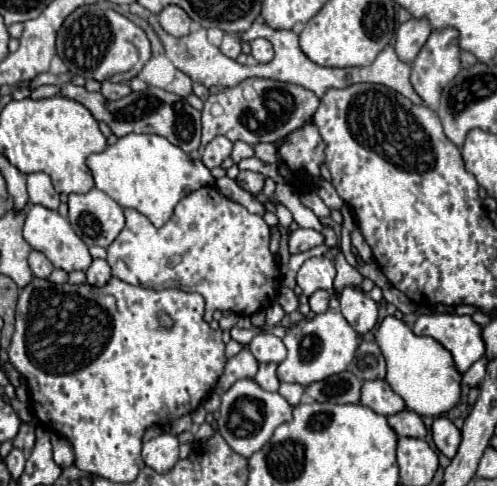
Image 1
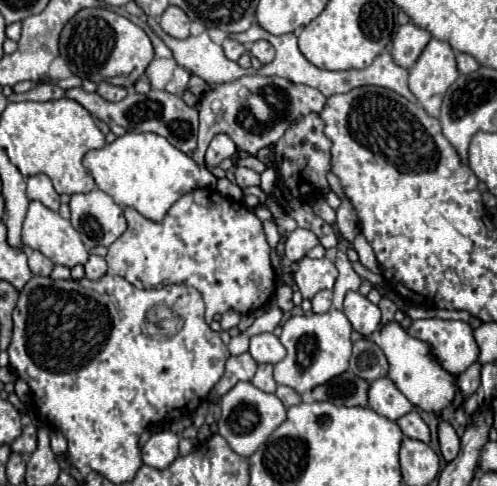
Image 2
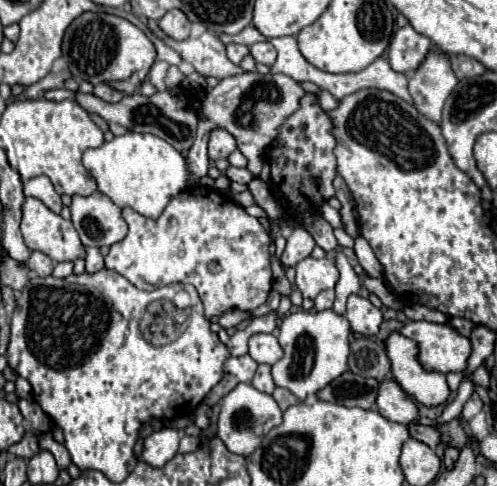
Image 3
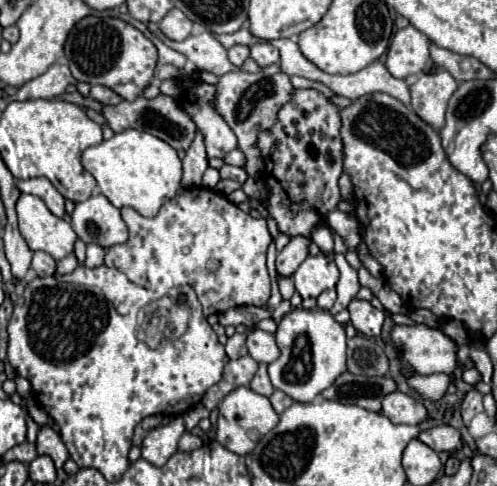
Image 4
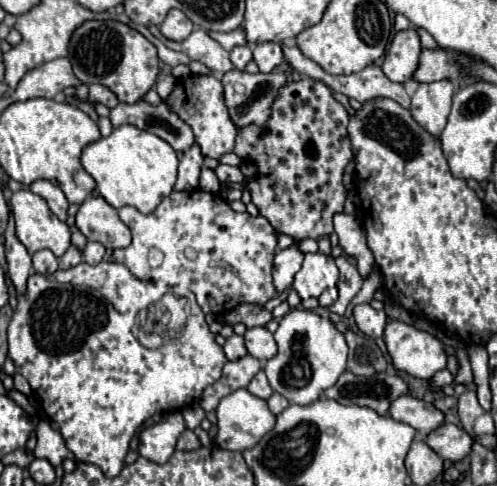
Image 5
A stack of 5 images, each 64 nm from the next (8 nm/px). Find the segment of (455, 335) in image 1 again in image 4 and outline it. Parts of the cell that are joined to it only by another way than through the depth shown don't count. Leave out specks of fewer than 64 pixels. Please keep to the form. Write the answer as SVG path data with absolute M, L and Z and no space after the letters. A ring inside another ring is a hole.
M396 324L390 330L390 340L392 340L394 350L402 354L402 362L420 376L428 376L436 372L452 374L456 368L456 344L436 328L428 328L424 324L418 324L418 326Z

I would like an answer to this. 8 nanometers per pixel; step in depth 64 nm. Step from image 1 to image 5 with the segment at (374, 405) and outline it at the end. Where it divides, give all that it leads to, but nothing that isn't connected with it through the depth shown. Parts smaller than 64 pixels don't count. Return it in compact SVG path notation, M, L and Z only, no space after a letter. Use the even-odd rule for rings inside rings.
M400 396L398 400L394 400L390 406L390 416L412 426L420 434L420 438L426 438L428 432L444 424L444 414L436 406L412 396Z

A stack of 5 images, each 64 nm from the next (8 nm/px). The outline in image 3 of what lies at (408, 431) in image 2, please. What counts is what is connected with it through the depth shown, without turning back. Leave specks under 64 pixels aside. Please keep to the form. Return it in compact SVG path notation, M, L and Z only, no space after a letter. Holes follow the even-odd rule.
M416 422L410 424L410 434L412 438L428 444L432 450L436 450L436 446L442 442L442 434L438 428L432 428L432 426L418 426Z

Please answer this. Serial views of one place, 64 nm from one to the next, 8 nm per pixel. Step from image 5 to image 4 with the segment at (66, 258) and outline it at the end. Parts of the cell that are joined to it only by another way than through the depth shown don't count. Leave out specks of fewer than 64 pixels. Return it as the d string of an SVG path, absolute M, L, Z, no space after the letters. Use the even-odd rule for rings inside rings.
M72 252L72 254L64 256L64 258L58 262L56 274L68 274L68 272L72 272L76 266L78 266L78 260L76 260L76 254Z

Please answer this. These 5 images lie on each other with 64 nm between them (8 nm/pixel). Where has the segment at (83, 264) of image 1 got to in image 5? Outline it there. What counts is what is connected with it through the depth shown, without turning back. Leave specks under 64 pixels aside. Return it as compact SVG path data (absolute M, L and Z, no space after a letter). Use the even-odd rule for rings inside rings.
M18 190L10 194L10 210L16 222L16 238L26 246L26 250L30 254L34 254L36 250L48 248L52 250L56 256L62 256L66 252L66 248L70 246L70 230L66 222L60 222L56 218L56 214L48 208L46 200L38 194L34 194L32 190Z

